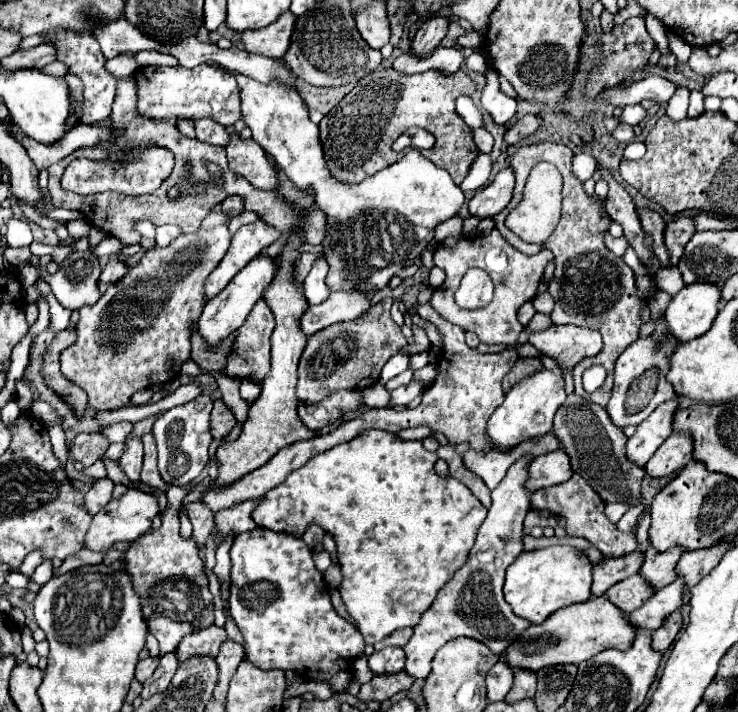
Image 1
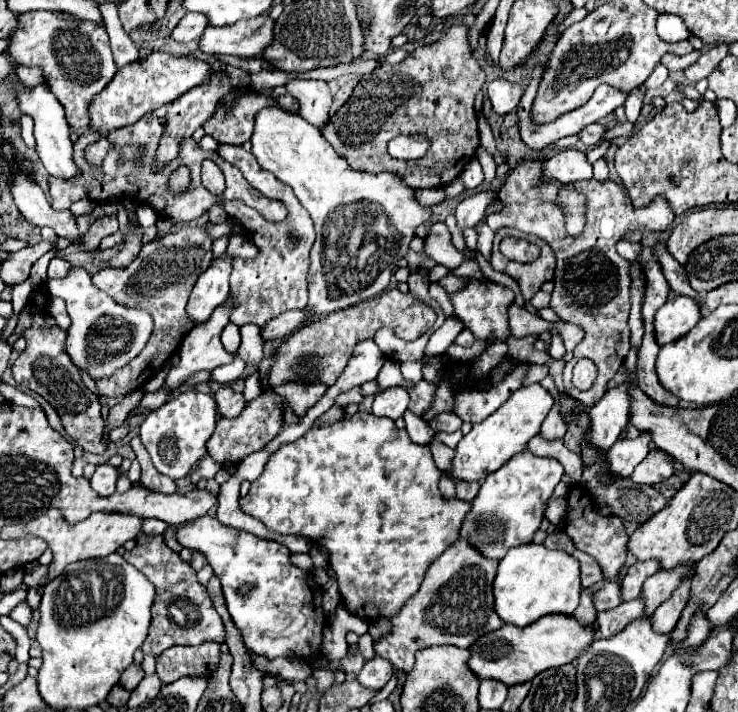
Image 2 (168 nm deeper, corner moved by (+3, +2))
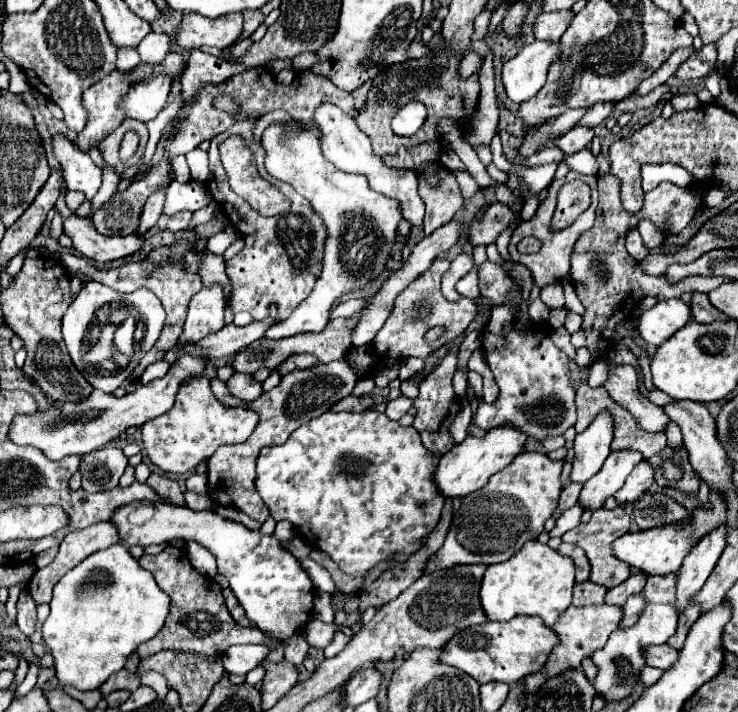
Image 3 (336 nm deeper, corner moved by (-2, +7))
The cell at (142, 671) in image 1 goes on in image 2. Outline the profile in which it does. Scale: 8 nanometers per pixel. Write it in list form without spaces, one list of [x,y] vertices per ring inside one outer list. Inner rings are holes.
[[[131,664],[131,666],[121,674],[121,678],[119,678],[117,684],[131,692],[131,690],[141,682],[141,678],[143,678],[143,670],[141,670],[141,666],[139,666],[139,664]]]

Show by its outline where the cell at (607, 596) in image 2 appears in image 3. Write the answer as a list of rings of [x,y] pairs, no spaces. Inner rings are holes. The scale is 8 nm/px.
[[[592,581],[576,583],[572,603],[578,605],[578,607],[582,607],[582,605],[602,605],[606,593],[608,593],[608,589],[604,585],[596,585]]]

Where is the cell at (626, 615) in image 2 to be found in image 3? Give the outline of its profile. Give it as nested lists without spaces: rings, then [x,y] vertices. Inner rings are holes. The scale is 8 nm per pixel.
[[[570,605],[570,609],[566,609],[566,613],[562,613],[562,617],[554,623],[554,631],[560,637],[560,645],[554,649],[554,653],[550,655],[546,667],[542,669],[544,673],[534,673],[532,677],[526,677],[522,683],[526,685],[528,693],[538,691],[538,685],[542,685],[542,681],[548,675],[558,675],[562,673],[562,669],[570,669],[570,667],[580,667],[580,661],[584,657],[590,657],[592,651],[600,649],[602,645],[606,645],[608,637],[612,631],[616,631],[620,627],[624,609],[616,607],[616,605],[586,605],[586,607],[574,607]]]

